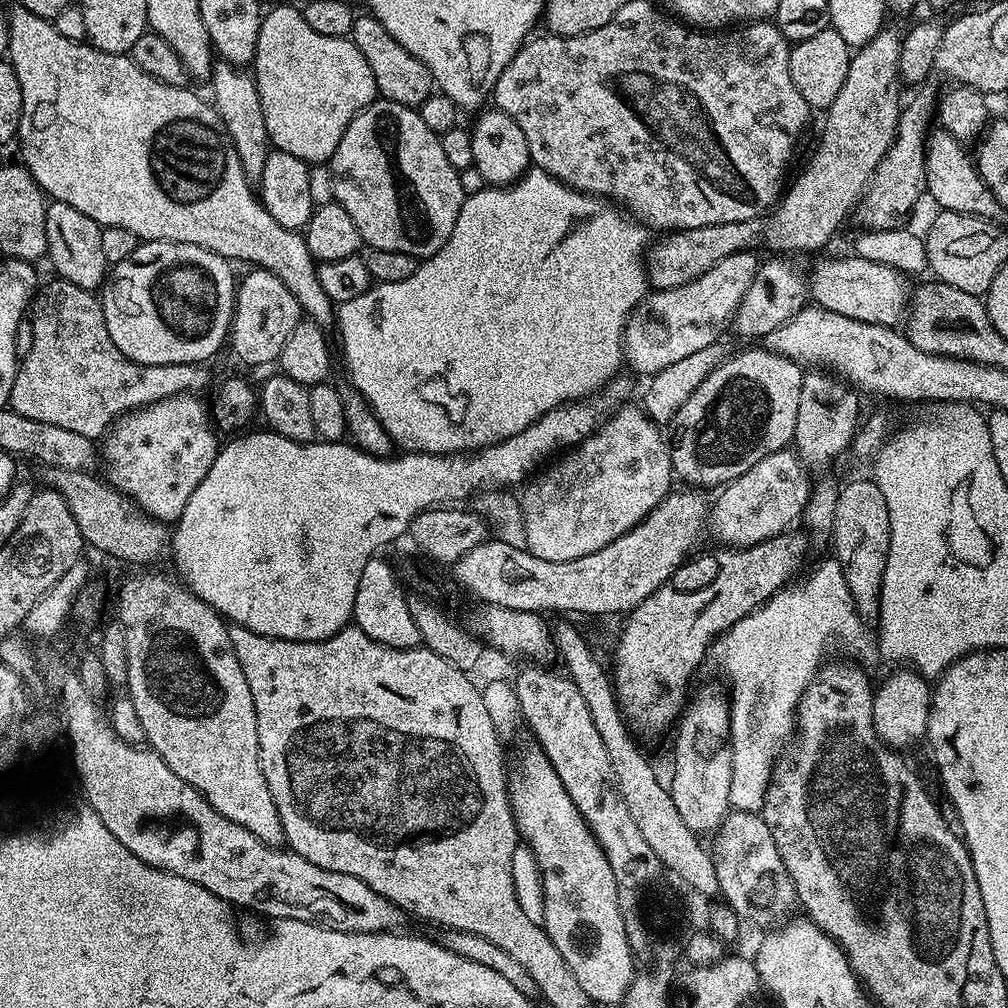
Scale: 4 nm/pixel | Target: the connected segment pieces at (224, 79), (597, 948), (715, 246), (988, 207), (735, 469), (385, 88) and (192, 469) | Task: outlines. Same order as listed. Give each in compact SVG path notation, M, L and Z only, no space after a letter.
M225 62L217 63L210 77L210 100L234 142L234 150L238 150L238 162L242 162L246 178L250 182L258 182L262 178L262 169L266 166L270 145L266 122L262 118L262 98L258 98L255 79L249 73L247 76L246 72L243 67Z
M541 750L525 754L520 764L520 773L511 777L508 800L512 803L512 813L520 839L535 854L536 864L540 868L540 888L544 892L542 927L545 934L550 942L554 942L554 946L558 946L558 954L566 958L566 966L574 970L574 978L582 982L582 990L586 990L589 1001L619 1005L626 990L632 985L638 965L635 964L637 961L627 942L626 928L618 908L614 873L607 862L606 854L582 814L575 808L562 780L555 773L554 766Z
M884 26L872 41L853 51L852 61L846 70L846 82L842 82L838 98L834 98L826 110L825 116L828 117L824 120L824 129L820 132L812 161L805 166L792 189L789 192L787 189L779 197L770 215L763 221L764 225L755 219L669 231L661 244L653 243L646 253L646 271L651 287L659 290L686 286L702 278L710 266L718 266L722 258L755 249L759 240L772 254L818 251L835 234L847 214L849 217L859 204L860 197L876 173L878 162L882 162L886 150L890 150L894 142L902 107L901 45L901 33Z
M935 127L925 144L927 186L925 191L936 200L939 209L945 212L970 213L984 219L996 220L1003 215L1004 209L993 191L986 186L971 160L963 149L963 143L956 140L944 128Z
M757 346L737 356L736 353L729 355L724 364L710 373L702 386L682 402L678 414L670 421L673 473L688 483L685 485L700 490L716 490L738 478L738 474L746 474L754 462L762 462L762 458L770 454L785 451L793 443L794 422L798 422L798 394L802 394L803 381L801 365L782 354L771 352L769 348Z
M371 14L363 15L357 15L353 19L350 39L358 46L358 50L362 50L366 62L370 62L370 74L374 74L376 79L377 93L385 100L409 106L419 106L426 102L426 98L434 91L430 70L426 70L426 66L421 60L414 58L410 50L406 50L394 38L390 38L390 30L386 30L382 22L378 22Z
M180 392L177 396L167 396L158 402L148 405L146 408L136 408L132 412L128 412L120 417L120 419L108 429L102 440L102 445L104 444L104 464L108 467L108 476L106 475L107 483L111 484L113 488L117 488L122 495L130 497L139 511L144 512L148 516L152 516L156 520L165 522L175 522L179 520L182 510L186 510L186 502L190 502L190 494L194 494L194 490L198 490L198 482L202 482L202 478L206 478L206 473L210 470L210 466L214 466L216 453L219 452L222 447L221 441L216 441L218 432L214 427L214 420L210 415L209 405L207 403L203 404L196 396L199 395L193 394L192 392Z

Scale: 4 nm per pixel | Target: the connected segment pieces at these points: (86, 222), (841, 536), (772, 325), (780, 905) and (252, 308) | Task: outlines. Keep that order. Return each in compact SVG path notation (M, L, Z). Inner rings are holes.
M52 200L46 210L46 238L48 239L47 259L56 267L55 275L62 280L74 282L74 286L82 286L96 290L105 283L106 273L110 265L106 254L102 254L101 225L95 224L82 210L74 210L74 206L66 206L66 202Z
M865 478L865 480L854 480L844 488L842 486L836 495L830 542L832 547L834 546L833 555L843 568L844 581L855 603L856 615L864 622L875 621L879 617L882 574L885 572L886 558L889 554L889 540L889 511L876 482Z
M788 256L770 258L757 269L754 282L750 289L743 295L742 302L732 319L733 327L744 336L754 337L756 340L763 338L771 330L776 330L789 321L794 314L807 305L810 293L805 273L791 261Z
M729 811L720 827L714 833L716 845L711 846L710 852L716 867L719 895L723 903L729 904L739 914L741 921L753 920L756 924L772 926L781 919L783 912L788 912L792 907L797 907L796 887L786 870L782 866L782 856L778 854L778 846L774 846L774 838L770 835L770 826L766 826L760 812Z
M253 267L245 280L239 281L236 290L236 306L232 314L230 348L244 364L268 364L279 361L282 346L290 338L290 330L302 319L300 304L286 290L286 286L265 268Z

